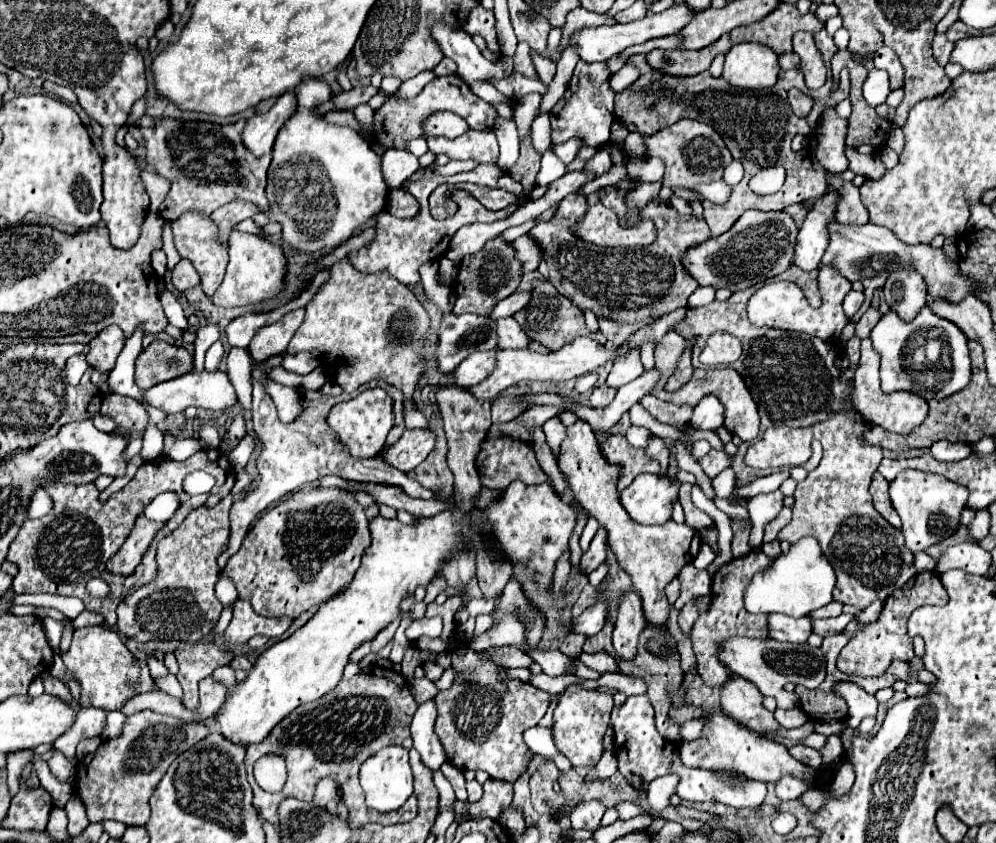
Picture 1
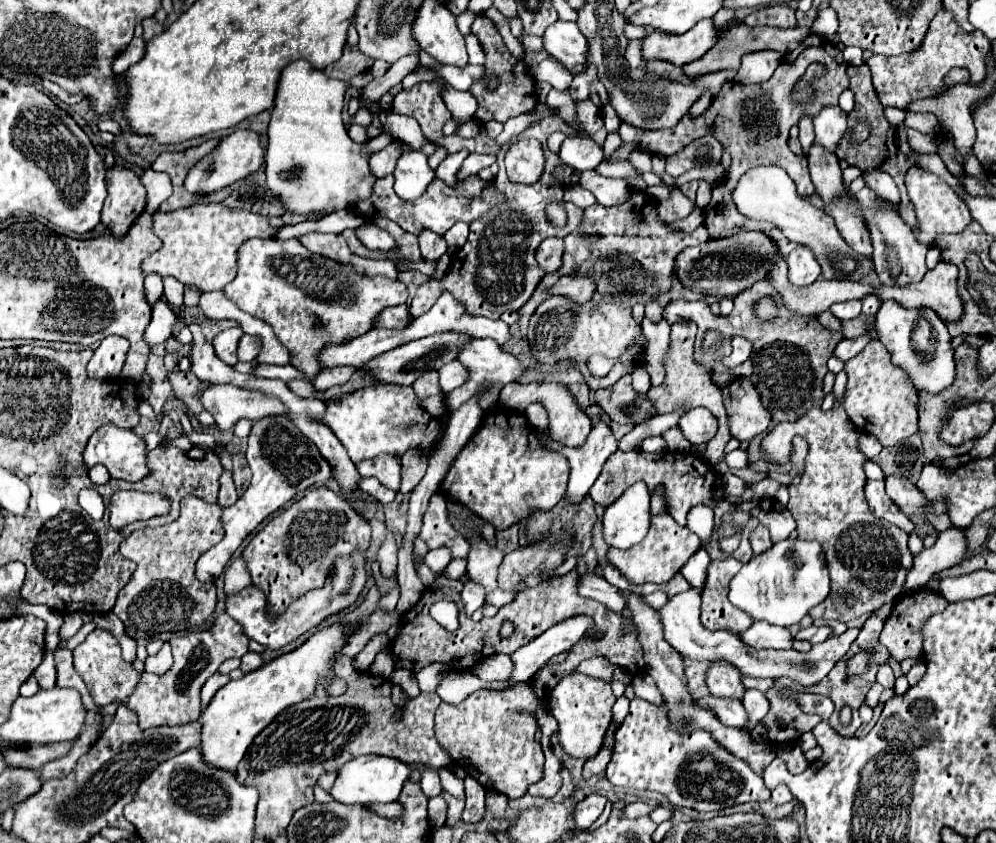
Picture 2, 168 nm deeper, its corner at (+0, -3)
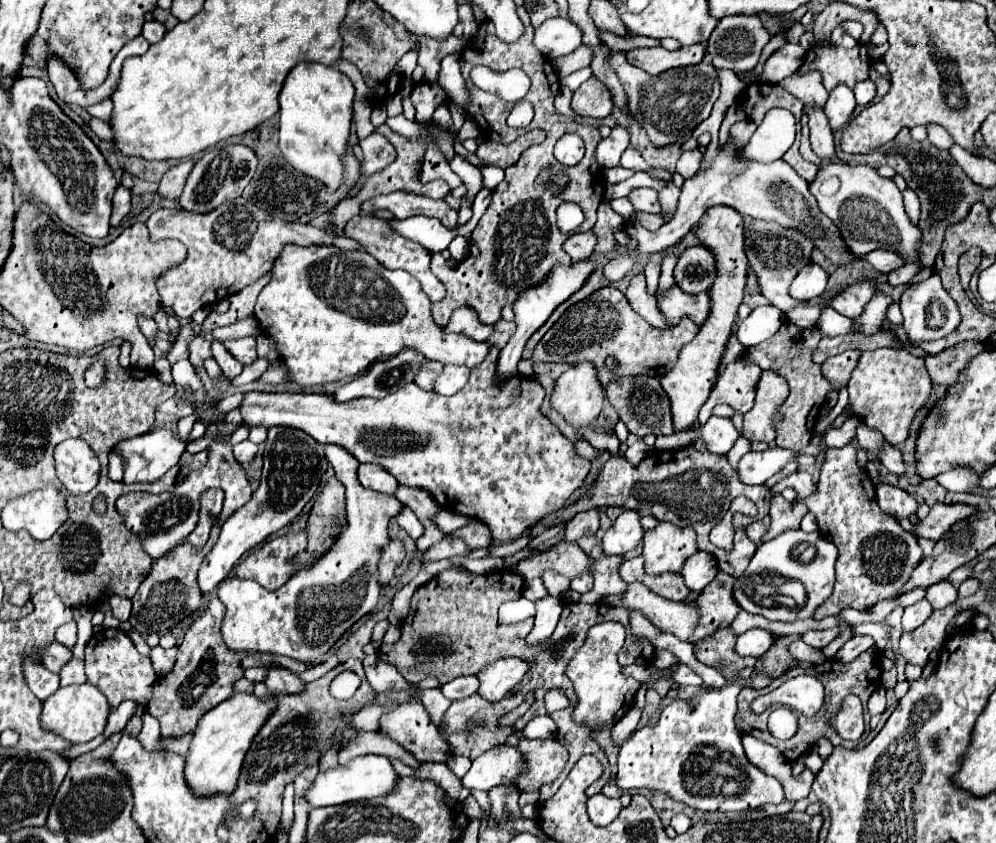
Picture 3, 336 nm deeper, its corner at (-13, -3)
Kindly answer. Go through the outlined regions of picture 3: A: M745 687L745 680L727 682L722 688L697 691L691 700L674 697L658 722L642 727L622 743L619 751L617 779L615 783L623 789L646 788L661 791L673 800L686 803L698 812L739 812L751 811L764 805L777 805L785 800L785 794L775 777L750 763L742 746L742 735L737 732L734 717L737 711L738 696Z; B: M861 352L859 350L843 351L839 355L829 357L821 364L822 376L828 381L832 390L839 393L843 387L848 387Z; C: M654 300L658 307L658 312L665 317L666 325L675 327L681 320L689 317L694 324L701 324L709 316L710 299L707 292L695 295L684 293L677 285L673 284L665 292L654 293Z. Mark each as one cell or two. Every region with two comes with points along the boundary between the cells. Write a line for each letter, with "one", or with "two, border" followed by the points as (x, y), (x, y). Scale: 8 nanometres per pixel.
A: one
B: one
C: one

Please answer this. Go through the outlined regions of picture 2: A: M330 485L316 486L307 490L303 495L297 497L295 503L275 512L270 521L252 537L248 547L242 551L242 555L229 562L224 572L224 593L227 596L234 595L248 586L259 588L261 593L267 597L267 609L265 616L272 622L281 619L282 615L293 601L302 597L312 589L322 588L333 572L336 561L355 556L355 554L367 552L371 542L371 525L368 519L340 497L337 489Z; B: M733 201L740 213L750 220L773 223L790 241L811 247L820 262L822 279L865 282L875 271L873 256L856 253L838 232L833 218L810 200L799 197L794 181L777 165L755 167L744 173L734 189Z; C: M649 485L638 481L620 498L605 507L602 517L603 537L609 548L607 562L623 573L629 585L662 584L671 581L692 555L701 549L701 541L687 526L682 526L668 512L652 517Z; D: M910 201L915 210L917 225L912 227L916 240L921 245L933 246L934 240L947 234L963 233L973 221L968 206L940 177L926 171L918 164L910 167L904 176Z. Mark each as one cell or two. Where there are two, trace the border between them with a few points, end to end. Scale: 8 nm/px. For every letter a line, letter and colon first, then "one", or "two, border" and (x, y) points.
A: two, border (241, 556), (249, 572), (251, 585)
B: one
C: two, border (653, 517), (650, 521), (650, 528), (642, 540), (636, 542), (628, 549), (609, 546)
D: one

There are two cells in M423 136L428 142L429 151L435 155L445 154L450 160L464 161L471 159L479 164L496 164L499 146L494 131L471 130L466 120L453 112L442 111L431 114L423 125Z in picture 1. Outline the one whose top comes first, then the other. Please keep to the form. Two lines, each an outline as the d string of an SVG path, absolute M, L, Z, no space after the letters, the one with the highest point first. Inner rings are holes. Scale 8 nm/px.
M442 111L431 114L423 125L423 136L455 138L469 129L466 120L453 112Z
M471 130L455 138L428 136L429 151L435 155L445 154L450 160L464 161L471 159L479 164L496 164L499 146L494 131Z

